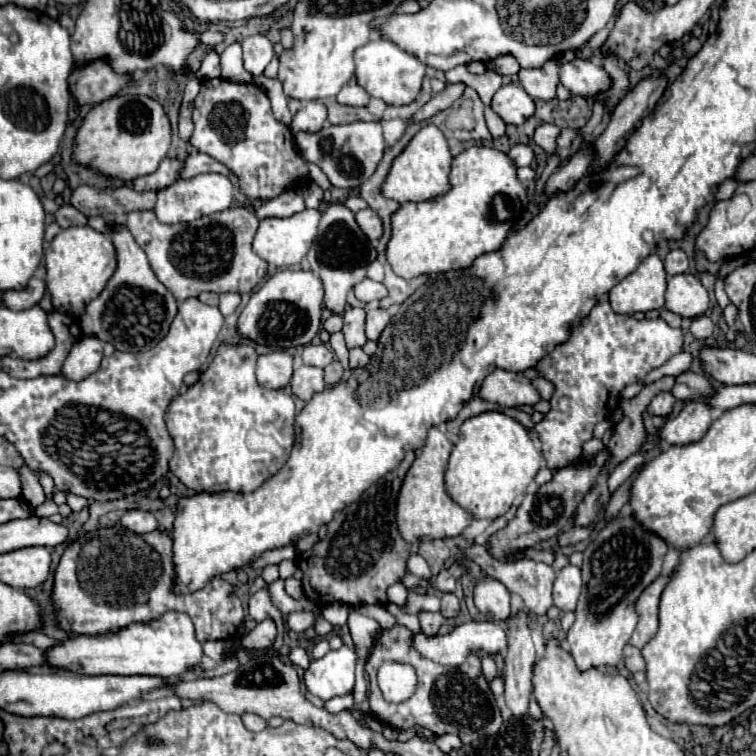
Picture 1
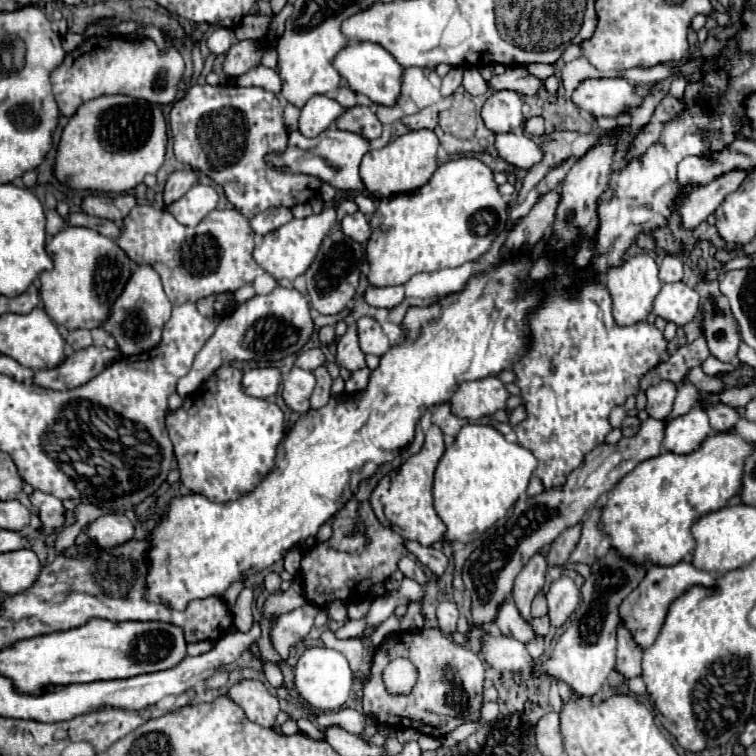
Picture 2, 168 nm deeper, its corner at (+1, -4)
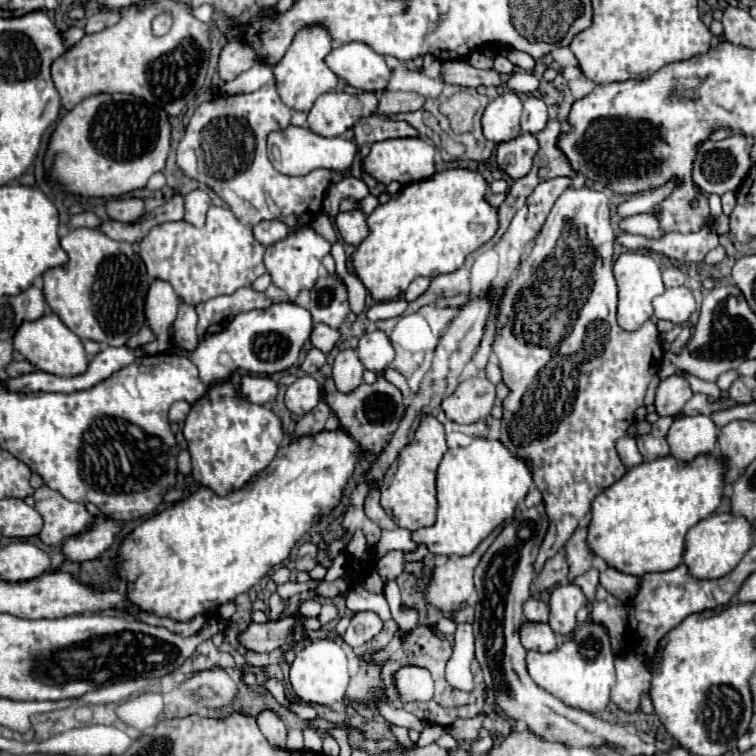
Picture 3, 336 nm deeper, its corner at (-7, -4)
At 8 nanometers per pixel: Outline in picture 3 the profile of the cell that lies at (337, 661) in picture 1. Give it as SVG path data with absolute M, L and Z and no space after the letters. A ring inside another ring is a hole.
M320 639L308 643L300 653L296 653L290 665L290 685L304 703L320 703L320 705L334 705L344 703L344 693L348 687L348 659L342 647L336 641Z

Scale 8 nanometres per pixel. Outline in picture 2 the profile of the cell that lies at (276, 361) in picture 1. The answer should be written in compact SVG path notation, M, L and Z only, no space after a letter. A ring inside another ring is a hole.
M256 367L256 369L248 369L244 373L242 385L244 385L244 391L248 395L266 399L266 397L276 395L280 381L282 381L280 369L276 369L276 367Z

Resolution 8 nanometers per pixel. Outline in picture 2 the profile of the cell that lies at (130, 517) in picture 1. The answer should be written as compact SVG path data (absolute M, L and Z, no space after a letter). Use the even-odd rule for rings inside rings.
M104 515L88 527L98 545L122 545L134 537L134 523L126 515Z

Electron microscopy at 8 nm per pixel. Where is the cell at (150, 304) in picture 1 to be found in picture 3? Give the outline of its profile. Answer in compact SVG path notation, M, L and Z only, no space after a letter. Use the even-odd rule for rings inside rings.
M154 281L150 285L148 297L146 297L146 321L150 329L156 333L156 341L136 349L136 357L144 355L160 355L166 353L170 347L170 327L176 317L178 309L178 295L174 293L172 285L166 281Z

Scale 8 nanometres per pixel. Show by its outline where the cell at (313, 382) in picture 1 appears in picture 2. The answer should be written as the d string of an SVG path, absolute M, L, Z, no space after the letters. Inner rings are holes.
M292 367L292 371L284 377L282 397L286 405L296 413L306 413L310 409L310 395L316 387L316 377L310 371L300 367Z

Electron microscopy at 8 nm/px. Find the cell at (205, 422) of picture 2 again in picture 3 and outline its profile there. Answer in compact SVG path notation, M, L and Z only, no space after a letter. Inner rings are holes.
M236 373L228 383L210 387L206 395L192 405L184 423L184 437L192 455L192 475L218 495L240 489L256 473L266 469L284 437L280 419L268 407L240 399L236 393L238 383L240 375Z

